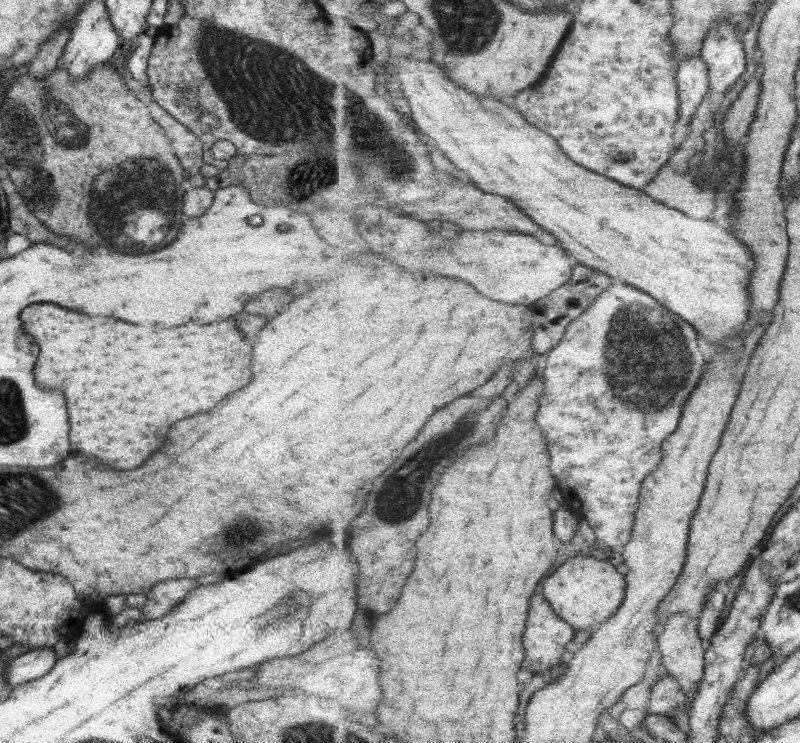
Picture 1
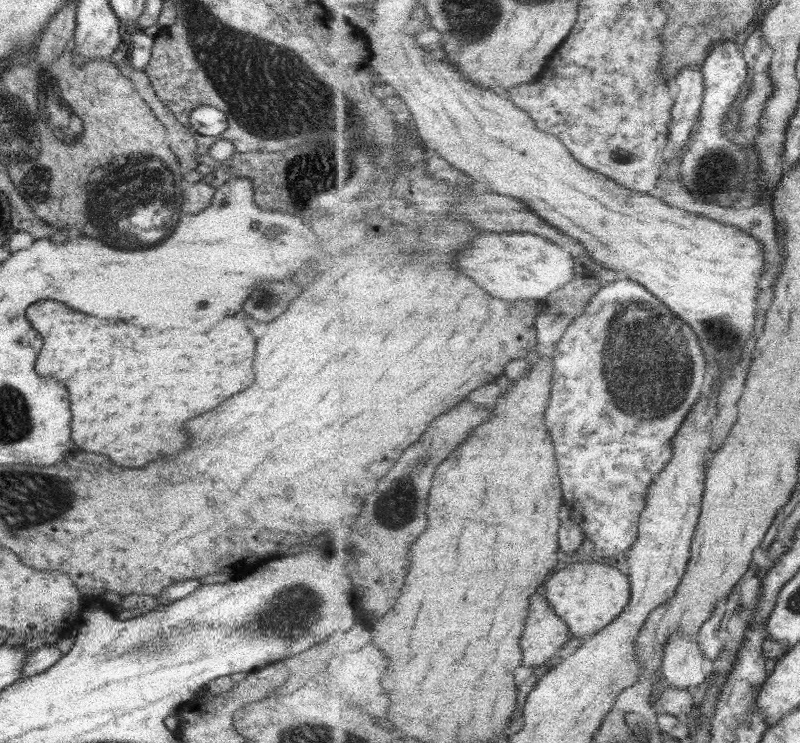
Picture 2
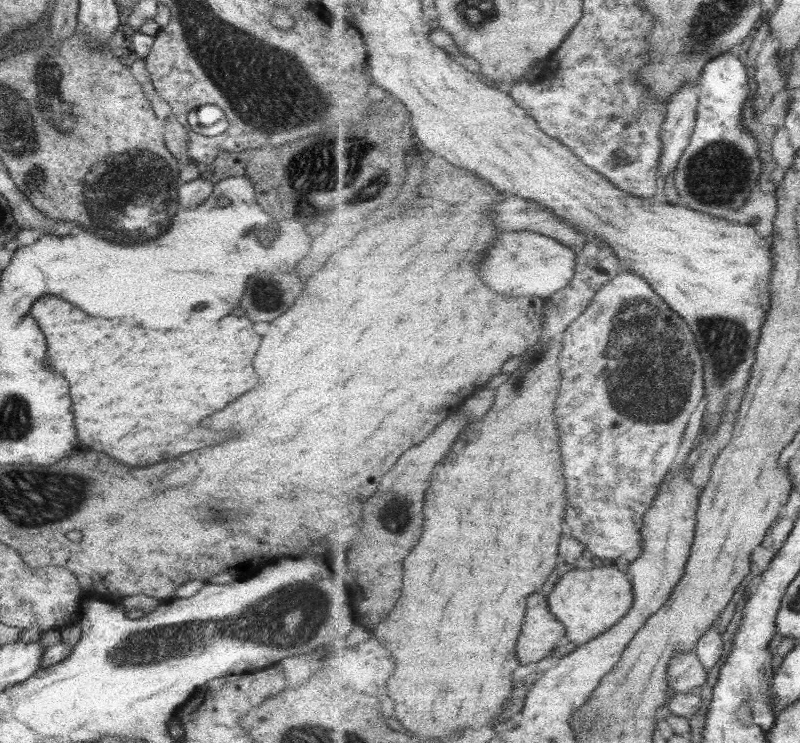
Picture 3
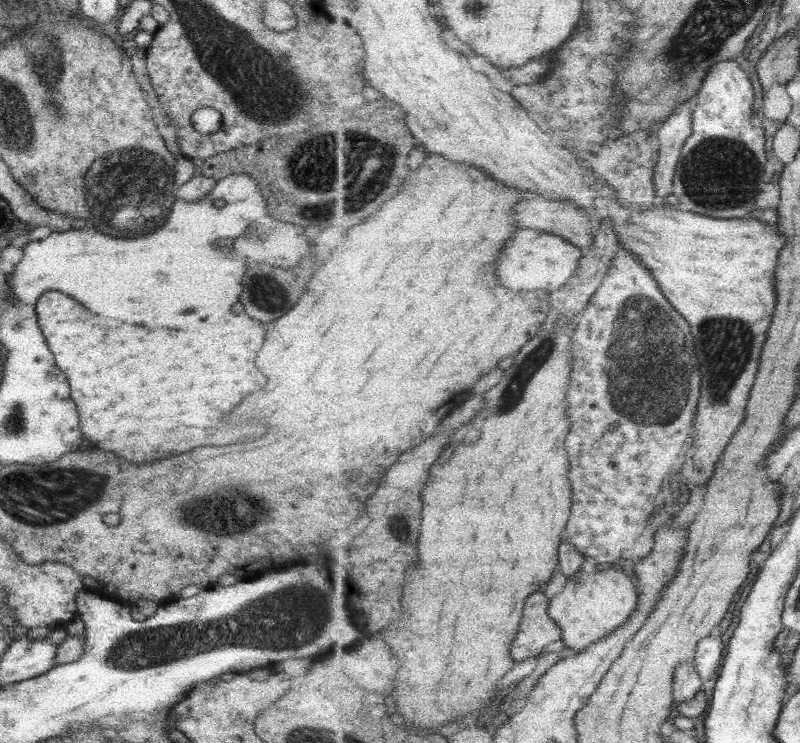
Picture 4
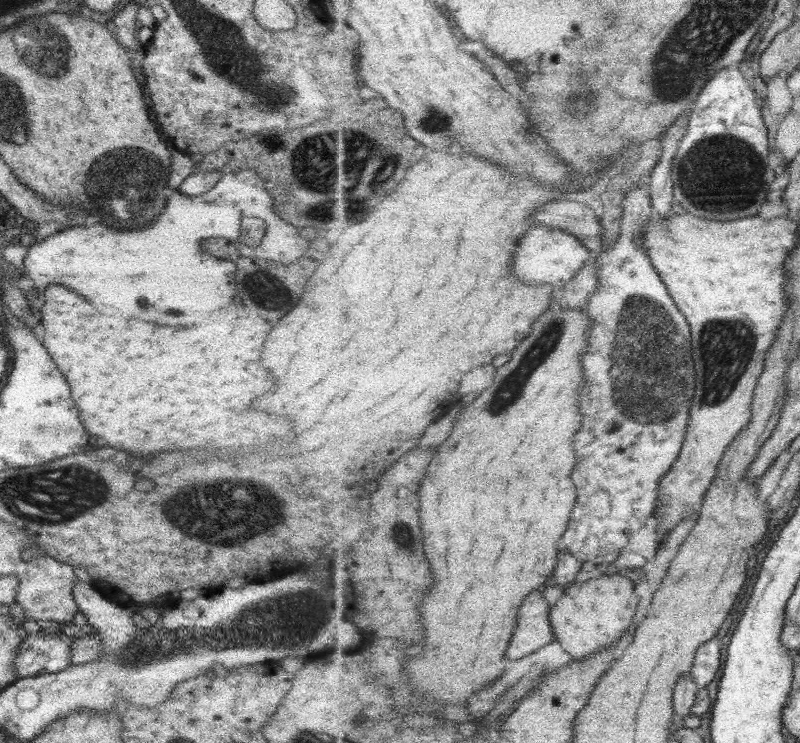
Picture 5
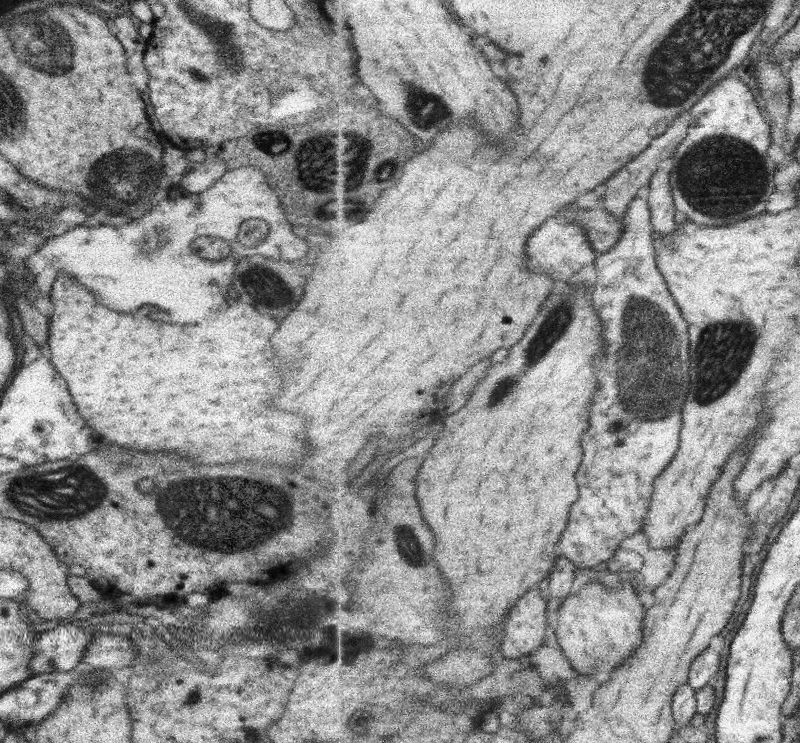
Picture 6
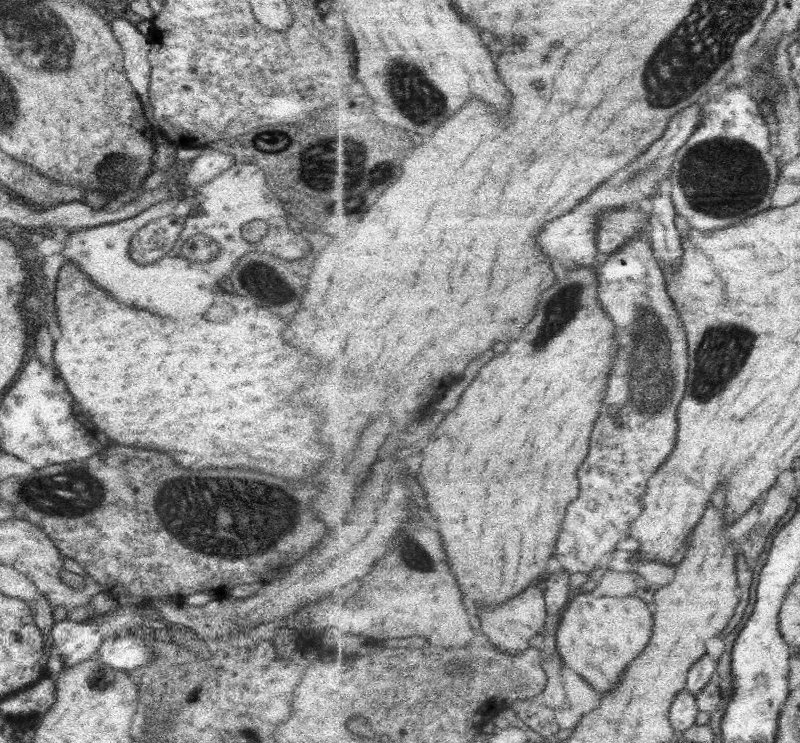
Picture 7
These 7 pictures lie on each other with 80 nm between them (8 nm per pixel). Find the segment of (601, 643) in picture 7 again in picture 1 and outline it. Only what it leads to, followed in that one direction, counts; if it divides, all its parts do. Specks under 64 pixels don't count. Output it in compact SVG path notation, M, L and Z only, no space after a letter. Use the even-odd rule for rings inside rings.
M575 555L569 557L542 583L542 595L552 604L554 611L573 625L576 630L592 628L603 624L616 614L627 595L627 576L617 572L610 561Z

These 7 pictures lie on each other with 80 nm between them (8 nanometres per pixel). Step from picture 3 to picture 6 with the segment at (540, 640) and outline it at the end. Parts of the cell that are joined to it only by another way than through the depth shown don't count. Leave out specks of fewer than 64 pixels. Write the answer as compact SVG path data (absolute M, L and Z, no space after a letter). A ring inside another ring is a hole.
M533 588L508 614L503 630L506 632L500 646L501 656L517 659L532 654L547 638L547 601L538 588Z

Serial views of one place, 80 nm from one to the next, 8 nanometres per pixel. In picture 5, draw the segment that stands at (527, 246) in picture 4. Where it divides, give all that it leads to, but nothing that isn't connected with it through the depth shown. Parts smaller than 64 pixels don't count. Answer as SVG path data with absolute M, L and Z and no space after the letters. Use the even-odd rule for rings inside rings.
M533 227L526 232L525 240L517 246L517 260L512 266L515 275L525 281L525 284L551 284L559 286L568 283L576 274L593 259L592 252L571 233L553 227Z

